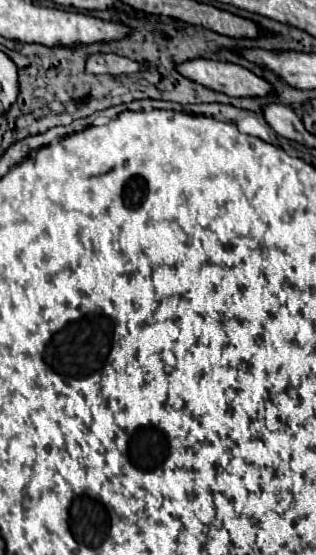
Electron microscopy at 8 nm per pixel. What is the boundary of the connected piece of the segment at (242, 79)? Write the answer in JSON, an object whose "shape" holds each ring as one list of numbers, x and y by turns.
{"shape":[[191,59,177,65,177,71,193,83,231,97,263,97,271,91,271,85,265,79,235,63]]}

